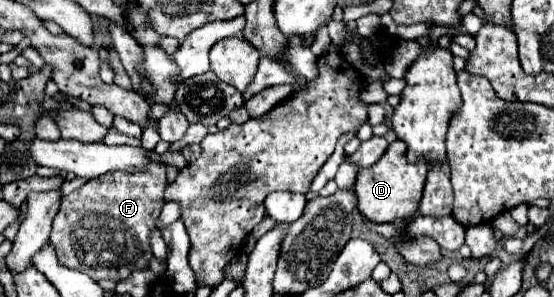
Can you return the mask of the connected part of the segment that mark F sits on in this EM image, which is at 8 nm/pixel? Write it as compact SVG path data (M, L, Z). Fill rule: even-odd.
M153 161L143 171L111 171L101 177L95 177L87 181L81 189L73 191L71 195L65 195L61 201L61 209L53 219L53 231L51 231L51 243L57 249L59 261L71 269L83 271L91 275L91 279L113 279L121 281L131 275L135 269L147 269L149 259L153 257L151 245L149 245L149 231L155 229L155 221L163 207L163 191L167 187L165 177L165 165L161 161Z

